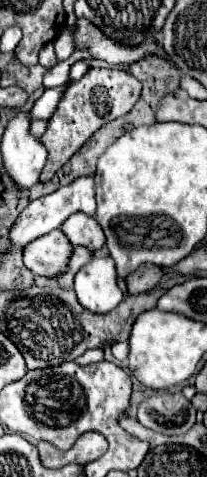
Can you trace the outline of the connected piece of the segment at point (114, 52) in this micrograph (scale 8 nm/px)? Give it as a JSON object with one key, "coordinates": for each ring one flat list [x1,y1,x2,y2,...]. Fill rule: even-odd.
{"coordinates":[[85,18,77,20,77,26,73,30,73,42,77,50,89,50,93,58,105,60,111,66,125,64,125,62,131,64,147,54,157,52,157,44,141,44,137,48,125,48,121,44,115,44,99,28,95,28,95,24,91,24]]}

